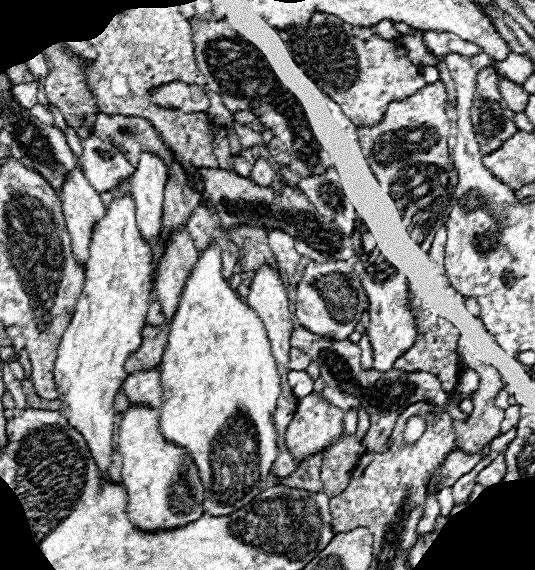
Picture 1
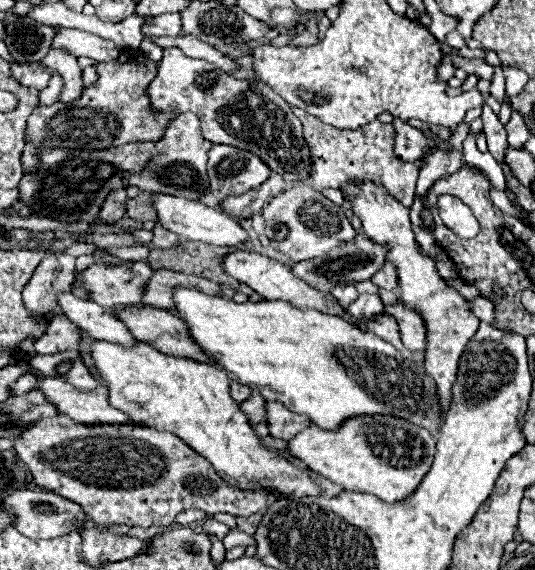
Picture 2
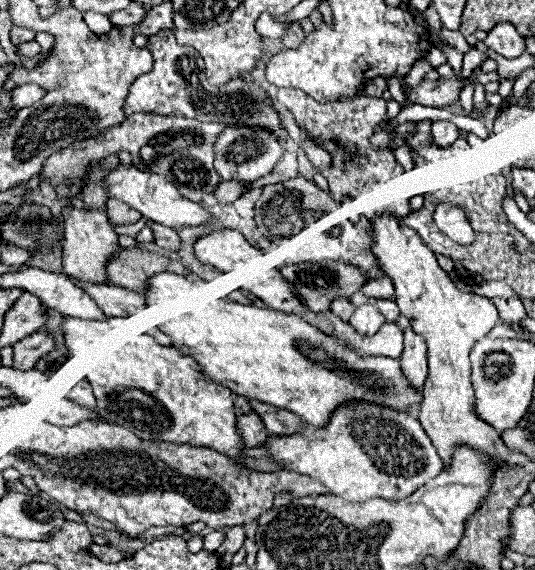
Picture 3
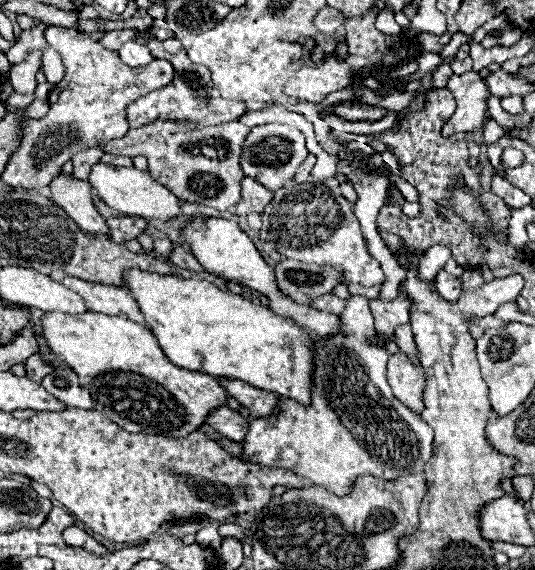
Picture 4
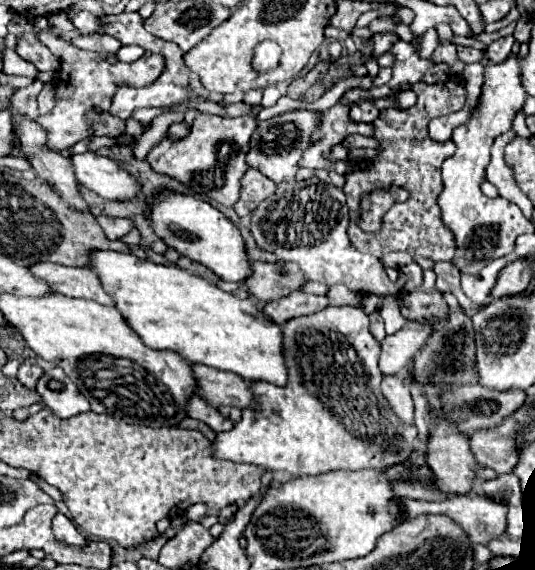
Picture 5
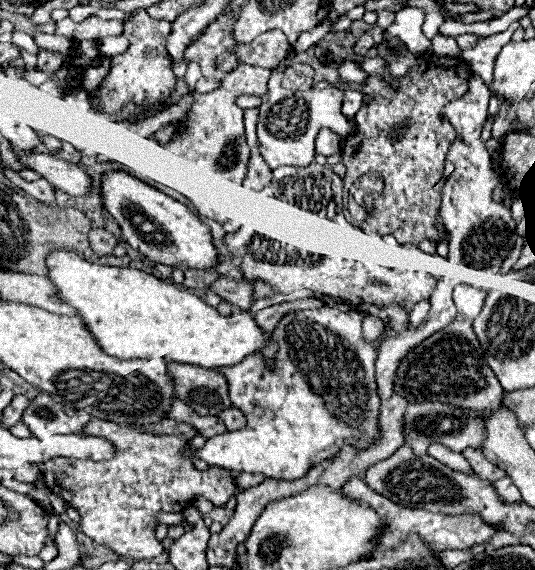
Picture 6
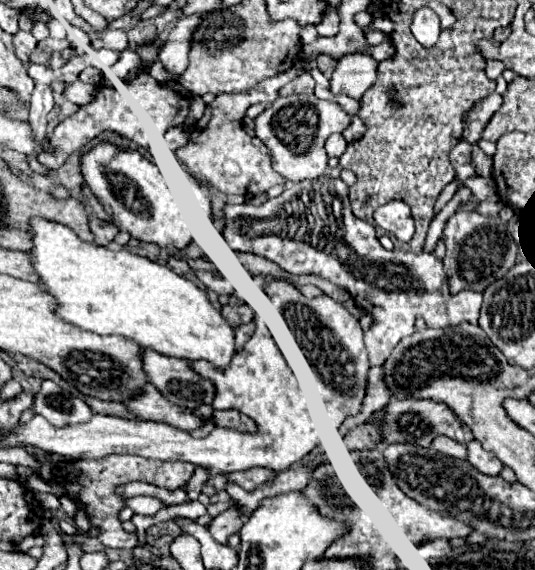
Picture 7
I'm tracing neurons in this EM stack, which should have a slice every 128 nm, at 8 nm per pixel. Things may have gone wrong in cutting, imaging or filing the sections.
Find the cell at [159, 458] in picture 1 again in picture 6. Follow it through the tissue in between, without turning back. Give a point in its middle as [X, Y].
[289, 427]

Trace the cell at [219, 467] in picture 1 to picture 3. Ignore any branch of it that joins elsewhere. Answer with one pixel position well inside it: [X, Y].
[282, 361]

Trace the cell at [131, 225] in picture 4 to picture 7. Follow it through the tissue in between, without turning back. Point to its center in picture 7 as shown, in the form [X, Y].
[104, 232]

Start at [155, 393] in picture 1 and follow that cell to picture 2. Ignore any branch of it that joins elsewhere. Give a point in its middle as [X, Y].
[282, 423]

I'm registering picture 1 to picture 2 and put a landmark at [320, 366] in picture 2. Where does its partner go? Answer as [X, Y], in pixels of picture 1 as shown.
[218, 372]

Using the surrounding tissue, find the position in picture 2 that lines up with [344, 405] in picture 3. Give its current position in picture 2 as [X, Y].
[337, 393]

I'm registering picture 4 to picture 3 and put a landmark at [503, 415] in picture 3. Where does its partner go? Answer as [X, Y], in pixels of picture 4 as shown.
[504, 410]

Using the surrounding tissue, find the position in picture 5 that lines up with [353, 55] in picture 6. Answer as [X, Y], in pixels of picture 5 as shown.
[354, 62]

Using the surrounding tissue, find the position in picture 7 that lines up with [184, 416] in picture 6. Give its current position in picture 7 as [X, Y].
[179, 413]

